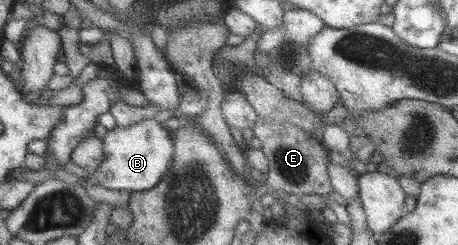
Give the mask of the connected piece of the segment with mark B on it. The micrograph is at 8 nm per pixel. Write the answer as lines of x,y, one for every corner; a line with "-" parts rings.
147,119
128,127
117,127
104,137
105,160
100,170
91,172
72,160
65,168
80,181
91,185
103,185
117,190
148,191
155,188
168,174
177,148
174,132
165,123

